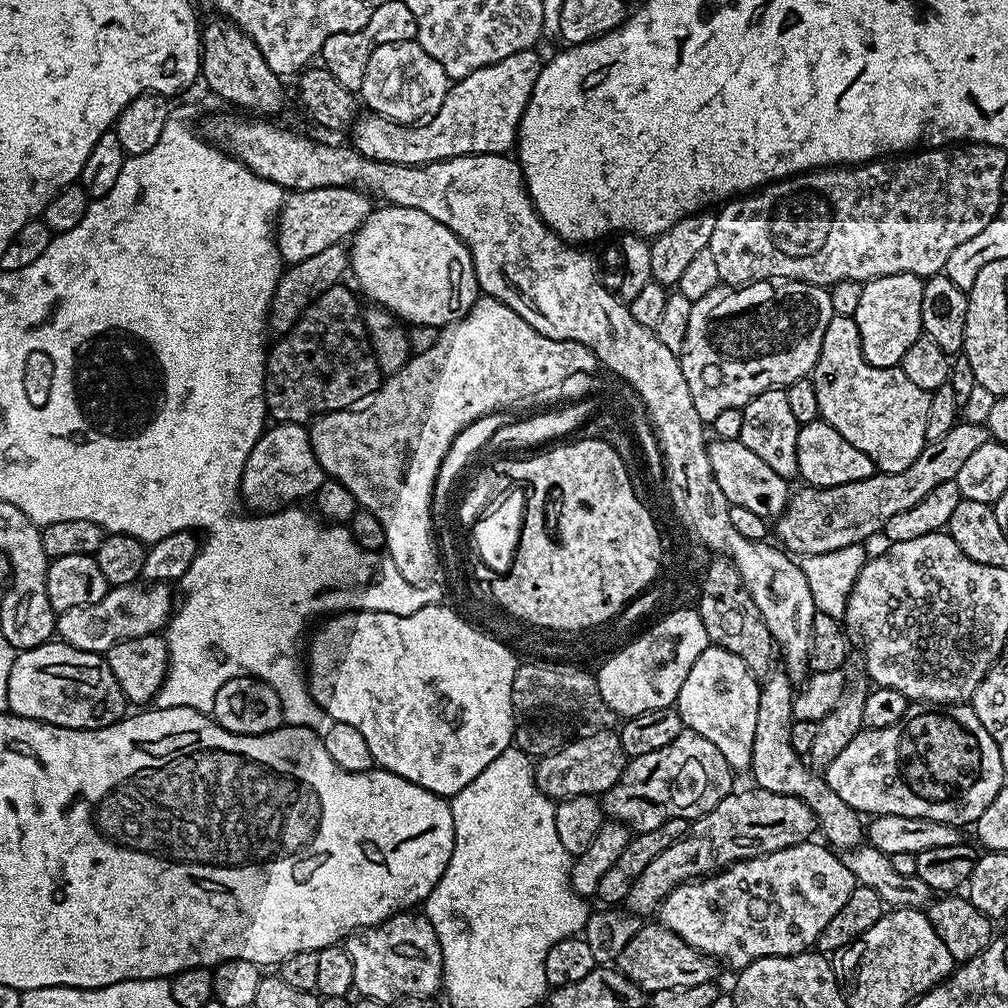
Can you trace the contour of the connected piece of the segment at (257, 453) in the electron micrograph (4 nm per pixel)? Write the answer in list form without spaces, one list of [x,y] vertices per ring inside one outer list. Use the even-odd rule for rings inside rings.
[[[276,422],[265,427],[254,450],[250,450],[250,458],[246,458],[240,479],[240,494],[243,503],[252,507],[249,509],[263,514],[293,502],[304,502],[307,496],[308,499],[315,497],[318,486],[322,486],[324,479],[324,471],[308,437],[308,428],[303,424]]]

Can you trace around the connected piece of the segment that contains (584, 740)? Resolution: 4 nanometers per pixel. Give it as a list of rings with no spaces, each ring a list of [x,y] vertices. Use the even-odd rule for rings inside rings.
[[[592,730],[587,734],[589,736],[580,736],[577,740],[570,741],[565,748],[564,745],[557,747],[556,751],[548,753],[547,756],[539,757],[535,761],[538,790],[542,790],[542,794],[546,794],[553,802],[569,800],[575,796],[599,797],[601,794],[608,792],[610,786],[614,786],[614,782],[618,782],[626,763],[619,735],[612,730]]]

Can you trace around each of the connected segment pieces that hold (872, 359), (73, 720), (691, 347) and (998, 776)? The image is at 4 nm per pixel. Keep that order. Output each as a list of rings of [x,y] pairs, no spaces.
[[[890,274],[863,281],[862,299],[854,317],[862,354],[870,366],[895,368],[922,334],[922,290],[924,280],[914,274]]]
[[[49,642],[25,652],[17,651],[14,666],[10,666],[7,711],[63,728],[105,728],[124,719],[126,701],[122,686],[118,686],[101,653]]]
[[[766,280],[743,286],[721,286],[710,290],[706,298],[693,303],[686,338],[678,355],[686,386],[690,386],[690,398],[694,398],[694,410],[698,410],[700,420],[710,422],[718,418],[722,410],[743,410],[766,390],[785,389],[789,384],[811,377],[812,367],[818,362],[818,354],[822,350],[826,326],[830,326],[833,318],[828,288],[801,280],[785,280],[777,283],[773,287],[776,289],[760,300],[760,292],[767,288],[770,284]]]
[[[909,703],[906,714],[894,726],[864,728],[845,746],[838,758],[822,772],[824,780],[855,812],[874,816],[905,816],[930,818],[957,826],[975,825],[976,819],[994,802],[1001,788],[1005,787],[1006,769],[998,754],[994,738],[978,722],[978,714],[971,703],[925,704]]]

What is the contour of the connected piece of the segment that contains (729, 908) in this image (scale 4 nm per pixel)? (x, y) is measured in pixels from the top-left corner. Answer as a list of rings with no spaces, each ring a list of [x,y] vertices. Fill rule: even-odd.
[[[816,843],[795,844],[786,850],[739,860],[729,868],[713,872],[711,876],[680,884],[661,902],[659,923],[705,956],[717,962],[728,959],[733,970],[745,968],[760,956],[793,956],[809,951],[815,945],[818,934],[822,934],[826,922],[842,910],[846,898],[850,898],[857,885],[854,874],[846,870],[837,853],[823,843]]]

